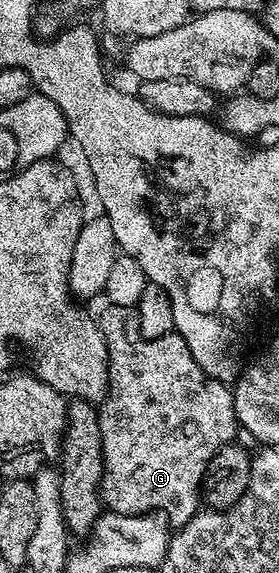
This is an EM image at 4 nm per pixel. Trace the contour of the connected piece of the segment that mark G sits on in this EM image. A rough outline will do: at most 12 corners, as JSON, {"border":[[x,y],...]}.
{"border":[[98,314],[111,513],[169,527],[202,506],[238,431],[232,390],[178,333]]}

